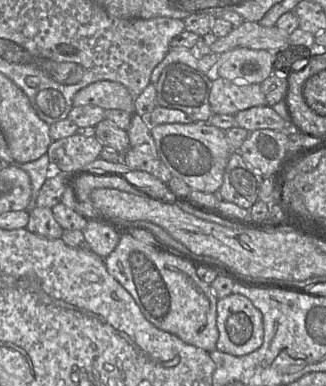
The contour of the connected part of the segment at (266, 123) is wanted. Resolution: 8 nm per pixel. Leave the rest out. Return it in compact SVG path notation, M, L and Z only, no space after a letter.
M254 106L242 110L234 115L237 126L249 132L259 129L272 129L277 131L299 131L293 124L288 124L272 107Z

